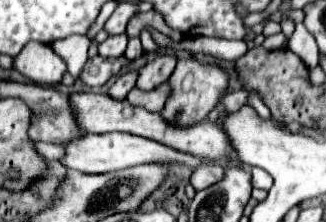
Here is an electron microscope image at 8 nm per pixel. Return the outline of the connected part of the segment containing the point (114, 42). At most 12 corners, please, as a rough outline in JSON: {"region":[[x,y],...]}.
{"region":[[126,33],[108,37],[98,45],[102,57],[124,55],[128,44]]}

